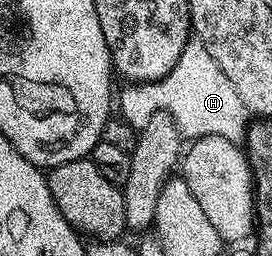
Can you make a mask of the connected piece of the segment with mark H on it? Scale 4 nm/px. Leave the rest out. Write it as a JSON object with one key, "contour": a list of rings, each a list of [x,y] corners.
{"contour":[[[195,38],[189,39],[182,50],[178,62],[172,70],[160,80],[151,84],[133,83],[128,88],[119,89],[118,112],[125,121],[136,130],[147,122],[148,117],[161,110],[182,120],[182,136],[185,141],[191,142],[203,136],[221,136],[230,142],[243,145],[244,135],[248,132],[250,114],[246,106],[242,106],[242,98],[230,86],[230,78],[218,70],[218,62],[210,58],[206,46]]]}

